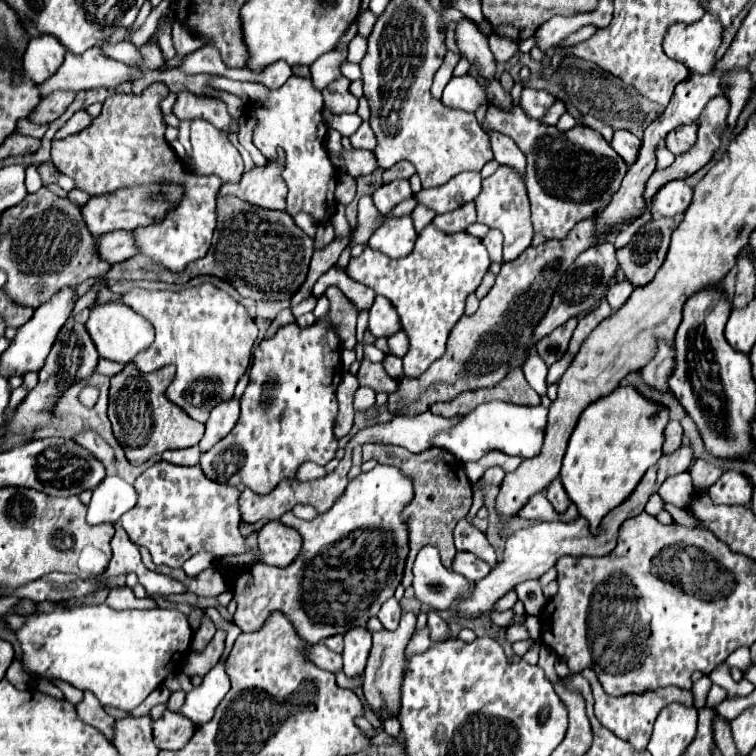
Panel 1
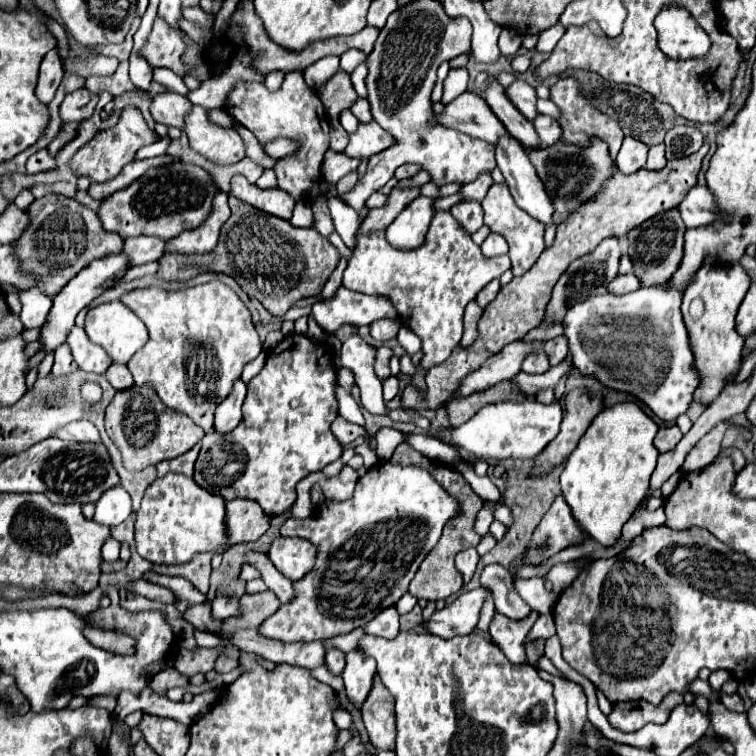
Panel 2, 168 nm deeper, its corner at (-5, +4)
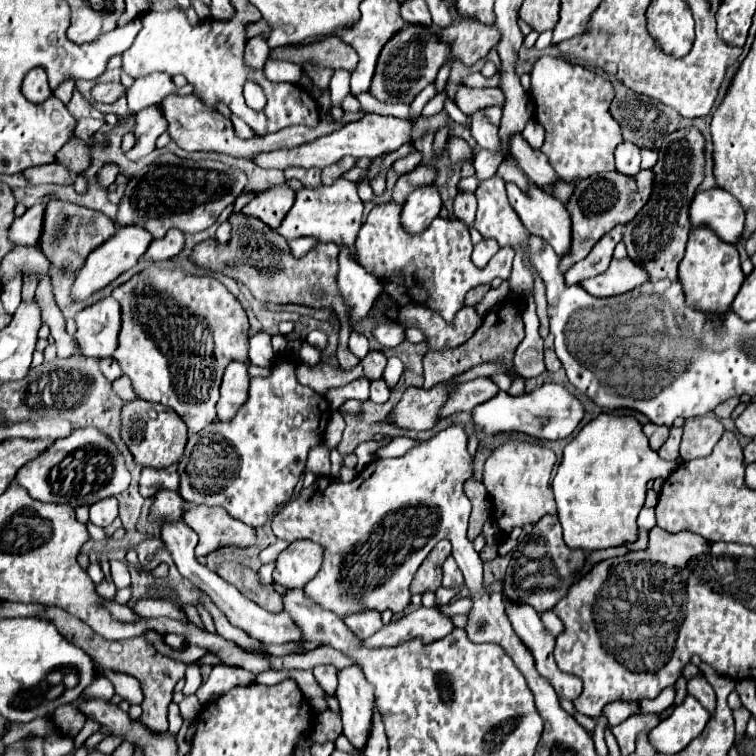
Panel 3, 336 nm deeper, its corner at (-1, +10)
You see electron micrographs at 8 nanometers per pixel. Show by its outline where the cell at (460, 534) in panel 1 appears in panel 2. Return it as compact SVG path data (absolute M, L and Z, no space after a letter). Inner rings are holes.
M469 548L465 552L459 552L455 556L455 568L457 572L463 576L463 586L471 580L471 576L475 574L475 566L477 566L477 550Z

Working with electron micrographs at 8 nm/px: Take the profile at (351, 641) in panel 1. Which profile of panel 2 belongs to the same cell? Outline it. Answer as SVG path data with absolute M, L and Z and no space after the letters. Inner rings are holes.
M349 652L345 660L347 664L343 670L343 680L345 680L347 698L355 708L361 708L373 688L375 664L373 660L365 660L361 652Z

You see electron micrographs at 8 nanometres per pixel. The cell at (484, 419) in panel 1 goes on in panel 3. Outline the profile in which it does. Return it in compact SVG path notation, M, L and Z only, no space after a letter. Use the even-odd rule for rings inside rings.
M543 384L539 390L523 396L511 396L507 392L499 392L485 404L475 406L471 416L475 430L481 430L487 436L497 436L503 432L521 432L541 440L559 440L569 436L581 418L583 418L581 402L559 384Z

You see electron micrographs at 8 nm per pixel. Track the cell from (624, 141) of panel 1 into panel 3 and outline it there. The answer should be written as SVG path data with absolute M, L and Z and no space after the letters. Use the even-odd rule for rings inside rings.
M621 142L621 146L617 146L615 150L615 162L617 162L617 172L627 174L627 176L635 176L641 168L641 154L639 148L633 146L631 142Z

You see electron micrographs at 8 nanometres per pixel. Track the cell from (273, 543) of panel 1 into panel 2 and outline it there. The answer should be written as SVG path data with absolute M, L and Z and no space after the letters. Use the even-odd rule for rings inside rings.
M277 538L271 544L269 558L289 580L305 578L315 566L317 548L305 538Z

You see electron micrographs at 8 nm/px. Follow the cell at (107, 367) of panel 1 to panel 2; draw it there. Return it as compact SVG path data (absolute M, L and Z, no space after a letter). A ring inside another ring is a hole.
M113 364L113 366L107 370L105 378L107 378L109 384L111 384L115 390L119 390L119 392L133 388L133 378L129 376L129 370L127 370L125 366L121 366L121 364Z

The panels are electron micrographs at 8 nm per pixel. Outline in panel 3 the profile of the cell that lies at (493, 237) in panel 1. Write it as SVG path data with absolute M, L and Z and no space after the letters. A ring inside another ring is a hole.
M483 238L479 244L475 244L475 250L473 250L473 264L483 268L489 258L499 250L499 244L493 242L493 238Z

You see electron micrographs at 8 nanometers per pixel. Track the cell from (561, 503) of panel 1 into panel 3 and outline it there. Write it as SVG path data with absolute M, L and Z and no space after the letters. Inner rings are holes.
M547 514L541 522L533 524L527 540L521 540L521 546L515 546L511 552L503 594L513 602L531 604L539 614L551 610L567 594L567 588L573 584L571 578L585 564L585 558L583 550L569 550L569 546L565 546L557 514Z

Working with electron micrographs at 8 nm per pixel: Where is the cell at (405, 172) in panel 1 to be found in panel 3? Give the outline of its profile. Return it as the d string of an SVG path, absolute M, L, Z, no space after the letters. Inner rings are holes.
M411 152L409 156L397 160L397 162L393 164L393 170L395 170L397 174L405 174L405 172L415 170L419 164L421 164L421 152Z

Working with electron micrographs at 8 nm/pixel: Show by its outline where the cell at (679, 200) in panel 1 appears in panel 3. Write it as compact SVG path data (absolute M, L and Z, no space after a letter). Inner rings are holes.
M711 188L711 190L697 190L691 208L689 208L691 226L701 228L707 226L725 242L737 242L743 232L745 212L733 194Z

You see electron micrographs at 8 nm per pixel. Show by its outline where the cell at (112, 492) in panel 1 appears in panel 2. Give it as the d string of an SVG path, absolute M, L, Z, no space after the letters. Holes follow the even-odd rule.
M111 488L109 492L105 492L105 496L101 496L101 500L97 502L97 510L95 510L95 522L97 524L105 524L109 528L119 526L123 520L127 520L127 516L131 514L131 500L129 494L125 490Z

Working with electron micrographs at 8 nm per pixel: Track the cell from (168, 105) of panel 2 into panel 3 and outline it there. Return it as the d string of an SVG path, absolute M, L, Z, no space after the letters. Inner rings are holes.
M151 104L145 110L135 114L135 136L137 136L137 144L126 153L129 160L139 160L145 154L155 150L155 140L165 132L165 116L161 114L161 104Z

